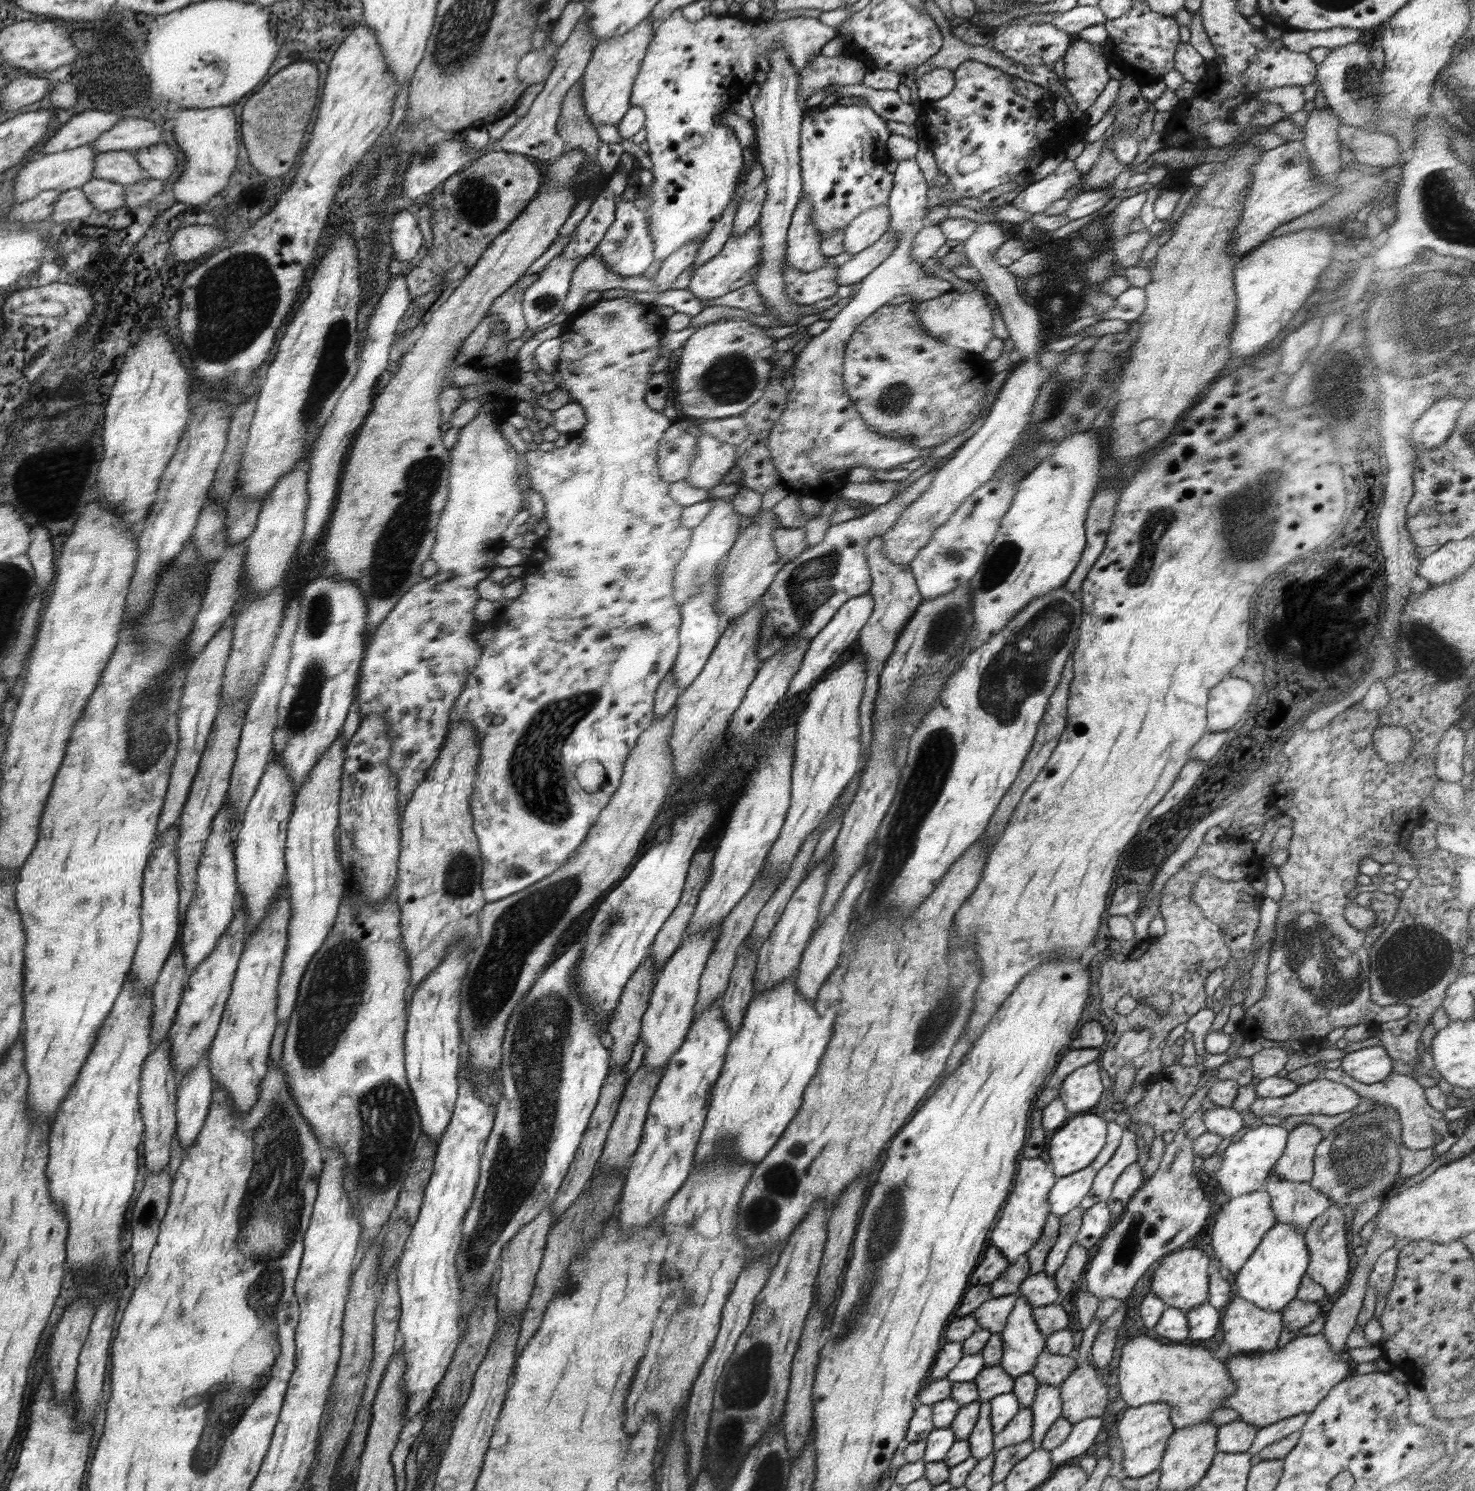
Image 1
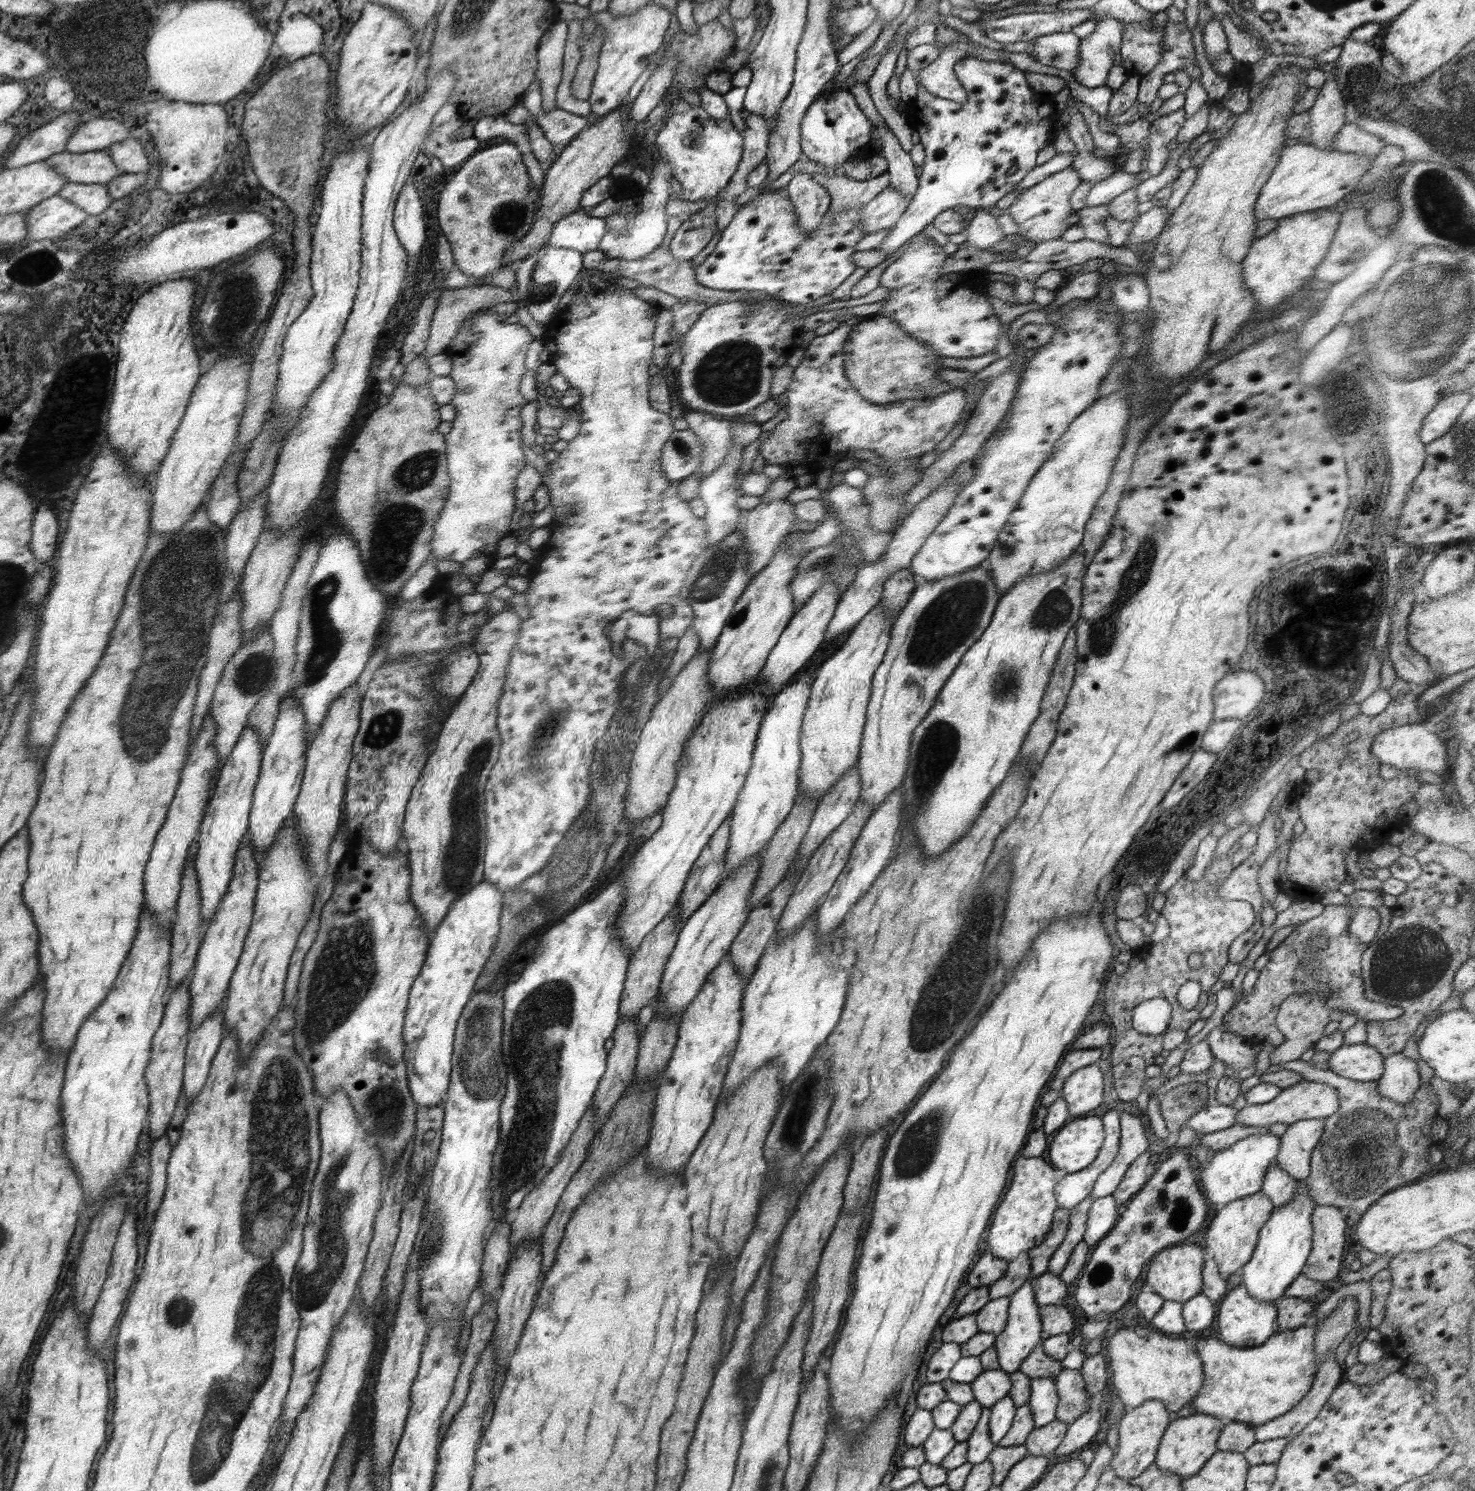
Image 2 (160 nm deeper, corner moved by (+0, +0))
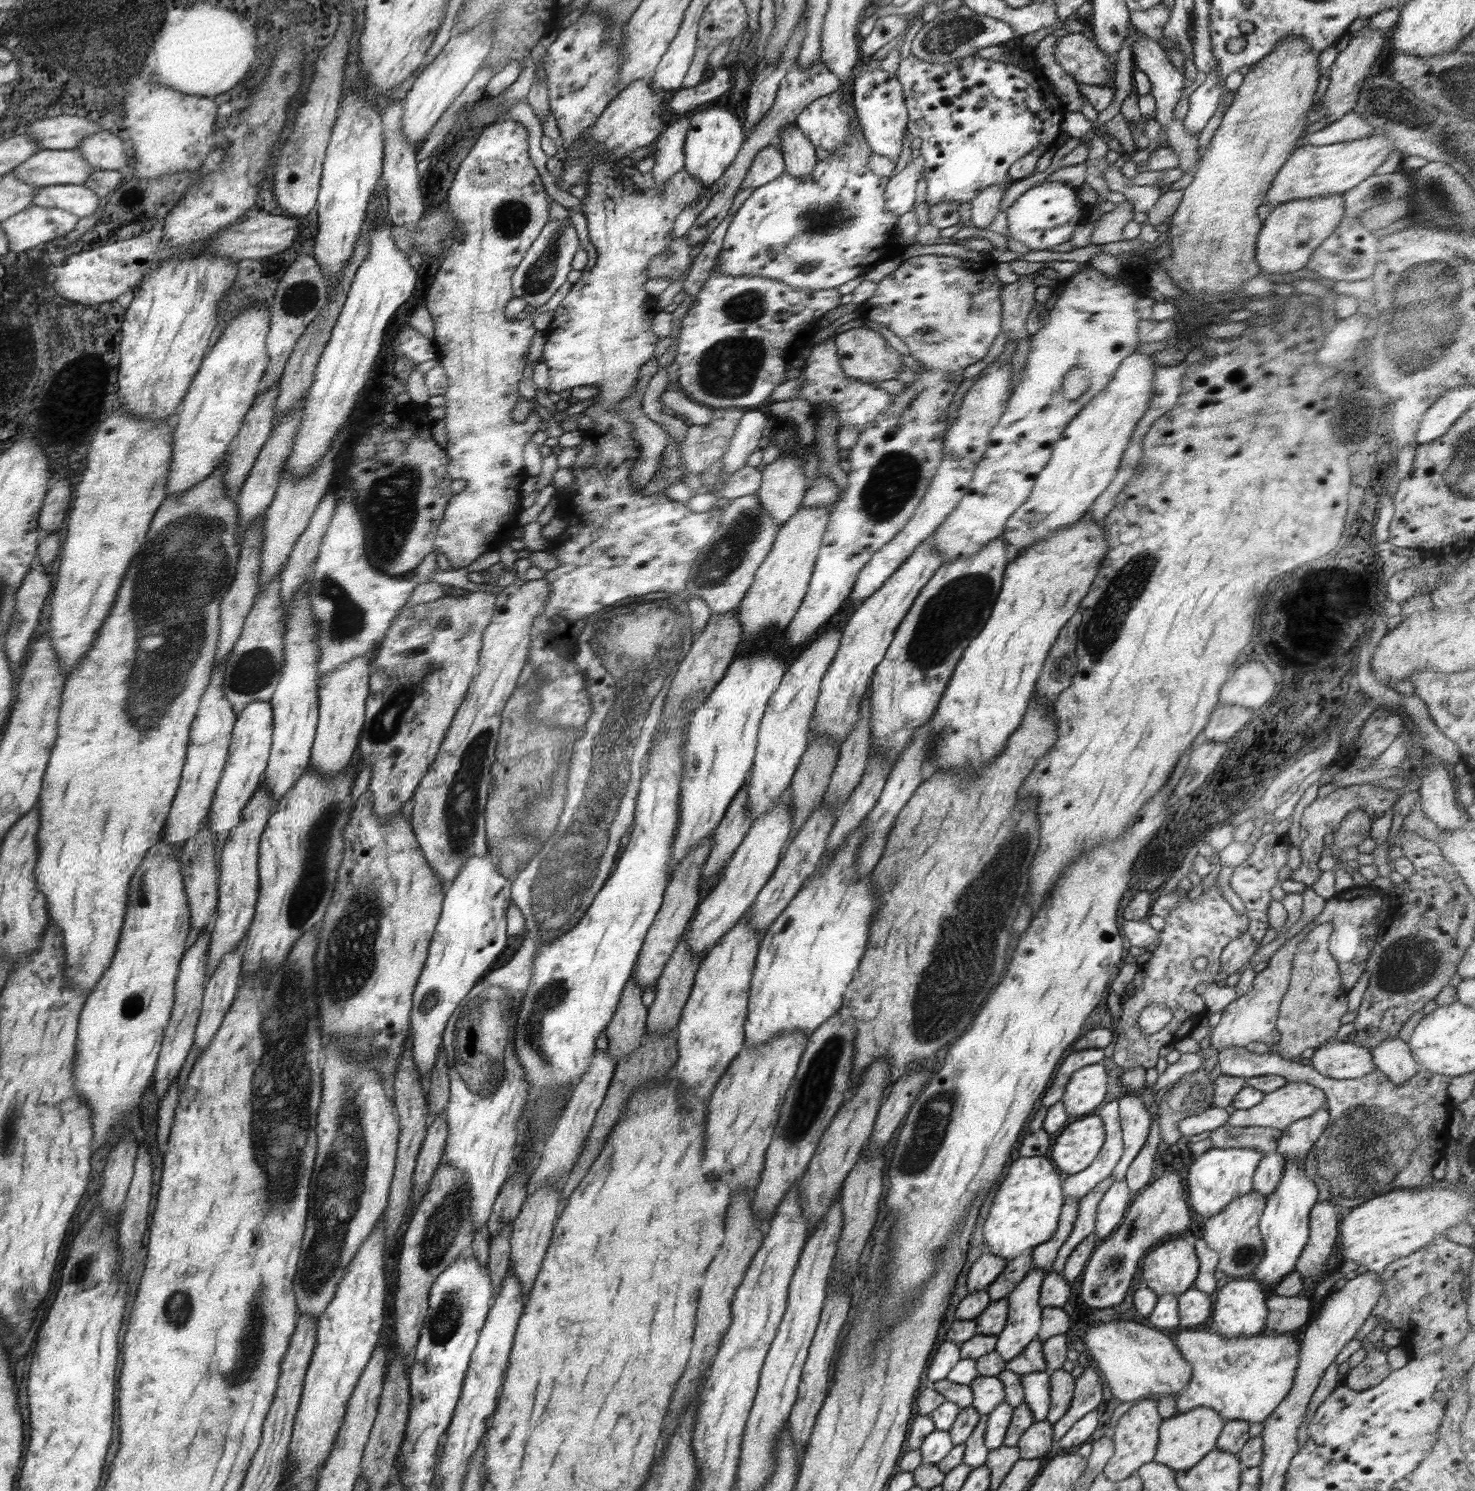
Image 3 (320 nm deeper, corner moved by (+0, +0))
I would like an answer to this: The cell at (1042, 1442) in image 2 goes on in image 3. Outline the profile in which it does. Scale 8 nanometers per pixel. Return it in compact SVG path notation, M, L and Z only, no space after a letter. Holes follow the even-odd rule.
M1044 1419L1042 1422L1034 1422L1019 1438L1017 1449L1020 1459L1040 1459L1052 1448L1052 1424Z

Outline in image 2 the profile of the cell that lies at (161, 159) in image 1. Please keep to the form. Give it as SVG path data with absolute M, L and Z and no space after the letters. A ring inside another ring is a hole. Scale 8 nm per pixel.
M128 137L111 144L106 149L121 172L144 173L152 166L142 144L134 137Z

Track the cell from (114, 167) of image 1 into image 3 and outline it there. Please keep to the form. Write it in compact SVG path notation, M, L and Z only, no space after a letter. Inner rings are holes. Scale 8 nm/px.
M42 149L11 173L26 184L44 187L57 184L83 185L94 171L96 168L75 149Z

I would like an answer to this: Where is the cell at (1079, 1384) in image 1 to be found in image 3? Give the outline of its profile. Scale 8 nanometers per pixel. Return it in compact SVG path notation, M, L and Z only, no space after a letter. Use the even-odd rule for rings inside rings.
M1064 1369L1055 1370L1049 1373L1050 1385L1050 1408L1045 1418L1049 1424L1054 1425L1064 1413L1070 1408L1070 1401L1073 1399L1075 1379L1071 1372Z

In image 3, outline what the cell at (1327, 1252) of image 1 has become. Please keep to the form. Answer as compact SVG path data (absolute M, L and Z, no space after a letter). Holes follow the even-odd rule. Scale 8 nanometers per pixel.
M1318 1201L1309 1215L1310 1237L1295 1264L1304 1278L1324 1272L1340 1234L1342 1208L1330 1201Z

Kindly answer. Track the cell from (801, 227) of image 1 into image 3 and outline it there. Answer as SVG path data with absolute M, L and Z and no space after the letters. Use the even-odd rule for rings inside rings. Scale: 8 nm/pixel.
M798 125L788 127L779 136L779 148L785 162L785 171L802 180L816 163L815 146Z

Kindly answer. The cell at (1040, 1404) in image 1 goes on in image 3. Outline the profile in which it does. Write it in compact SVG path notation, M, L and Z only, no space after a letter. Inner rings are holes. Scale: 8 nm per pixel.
M1046 1371L1023 1374L1020 1377L1026 1403L1035 1422L1042 1422L1050 1408L1050 1375Z

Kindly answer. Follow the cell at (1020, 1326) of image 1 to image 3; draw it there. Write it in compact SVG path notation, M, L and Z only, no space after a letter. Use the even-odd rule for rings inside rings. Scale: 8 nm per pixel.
M1034 1266L1008 1296L1008 1320L1001 1334L997 1335L995 1346L995 1350L1006 1362L1016 1358L1037 1338L1043 1309L1039 1303L1039 1294L1045 1274Z

